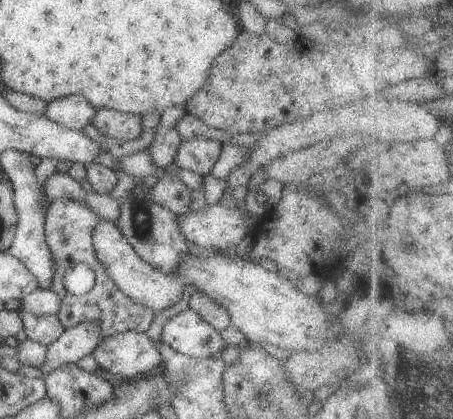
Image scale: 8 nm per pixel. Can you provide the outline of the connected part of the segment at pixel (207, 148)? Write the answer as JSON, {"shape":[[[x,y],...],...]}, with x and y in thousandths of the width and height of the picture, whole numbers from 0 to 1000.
{"shape":[[[450,327],[411,334],[393,346],[386,391],[453,422],[466,411],[490,363],[492,341]]]}

